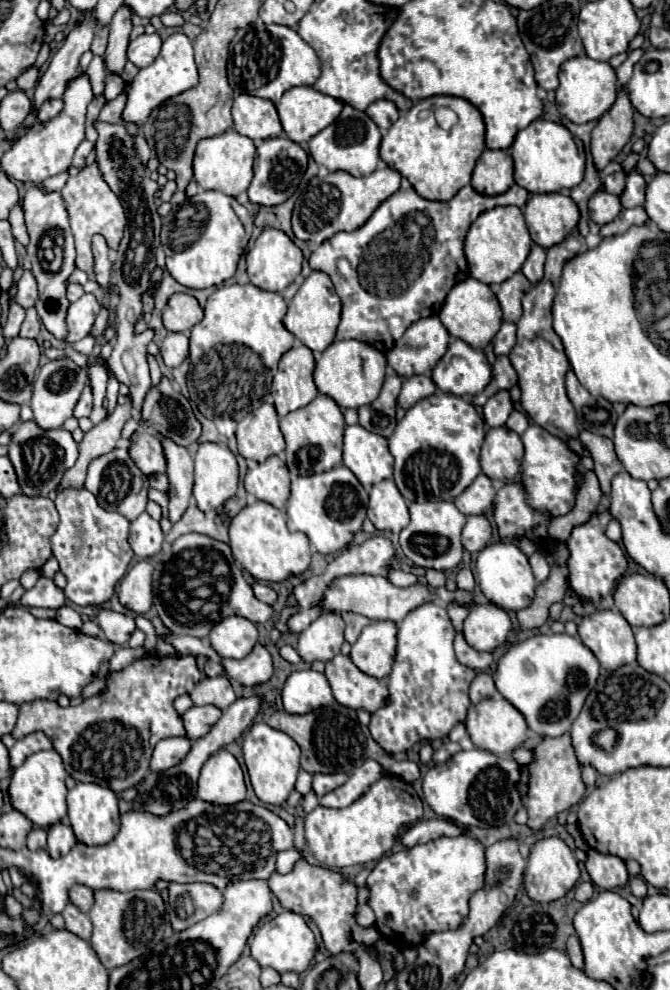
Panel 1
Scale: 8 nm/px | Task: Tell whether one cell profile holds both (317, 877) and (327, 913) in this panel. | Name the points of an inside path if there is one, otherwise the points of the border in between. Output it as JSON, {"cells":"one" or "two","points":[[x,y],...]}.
{"cells":"one","points":[[324,905]]}

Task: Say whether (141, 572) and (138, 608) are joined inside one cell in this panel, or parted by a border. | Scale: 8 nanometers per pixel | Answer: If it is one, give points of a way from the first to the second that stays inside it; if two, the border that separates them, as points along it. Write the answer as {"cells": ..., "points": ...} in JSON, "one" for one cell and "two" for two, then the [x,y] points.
{"cells":"one","points":[[144,590]]}

